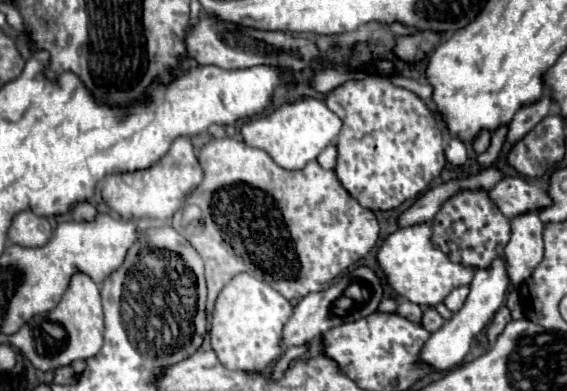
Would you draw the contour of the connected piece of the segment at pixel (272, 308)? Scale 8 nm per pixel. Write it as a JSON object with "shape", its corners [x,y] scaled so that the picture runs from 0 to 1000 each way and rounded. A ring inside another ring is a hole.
{"shape":[[[420,701],[395,731],[381,767],[370,839],[374,895],[406,946],[466,951],[501,905],[497,839],[511,808],[515,783],[494,747],[441,701]]]}

